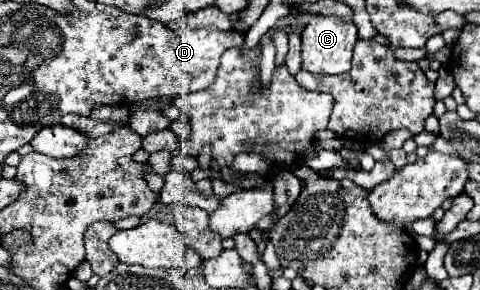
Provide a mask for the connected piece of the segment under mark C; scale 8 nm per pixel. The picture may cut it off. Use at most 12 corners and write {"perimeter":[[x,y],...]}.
{"perimeter":[[310,17],[302,69],[350,69],[358,29],[338,17]]}

